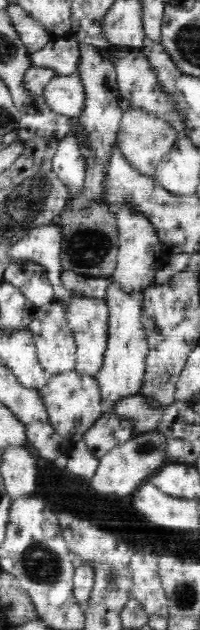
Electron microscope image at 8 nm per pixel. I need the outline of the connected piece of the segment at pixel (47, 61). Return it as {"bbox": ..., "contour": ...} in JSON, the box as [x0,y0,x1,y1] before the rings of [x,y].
{"bbox":[28,37,81,75],"contour":[[[70,37],[52,38],[50,43],[38,51],[30,54],[28,64],[32,67],[52,69],[60,75],[77,73],[81,61],[80,43]]]}

